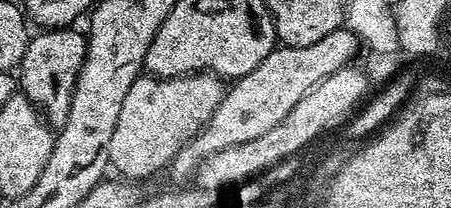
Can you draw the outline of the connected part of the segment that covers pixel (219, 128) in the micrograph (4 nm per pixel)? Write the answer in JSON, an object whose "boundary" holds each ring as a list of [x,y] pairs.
{"boundary":[[[348,27],[331,31],[319,43],[311,43],[311,47],[287,47],[281,45],[273,49],[255,71],[236,78],[228,86],[225,98],[219,103],[211,115],[211,119],[201,128],[193,140],[175,155],[171,164],[173,177],[177,181],[185,181],[196,174],[205,157],[215,155],[215,151],[223,151],[227,147],[235,147],[239,143],[247,143],[247,139],[259,139],[259,135],[267,135],[271,127],[279,127],[287,115],[323,79],[335,75],[335,71],[345,68],[354,60],[359,38]]]}

